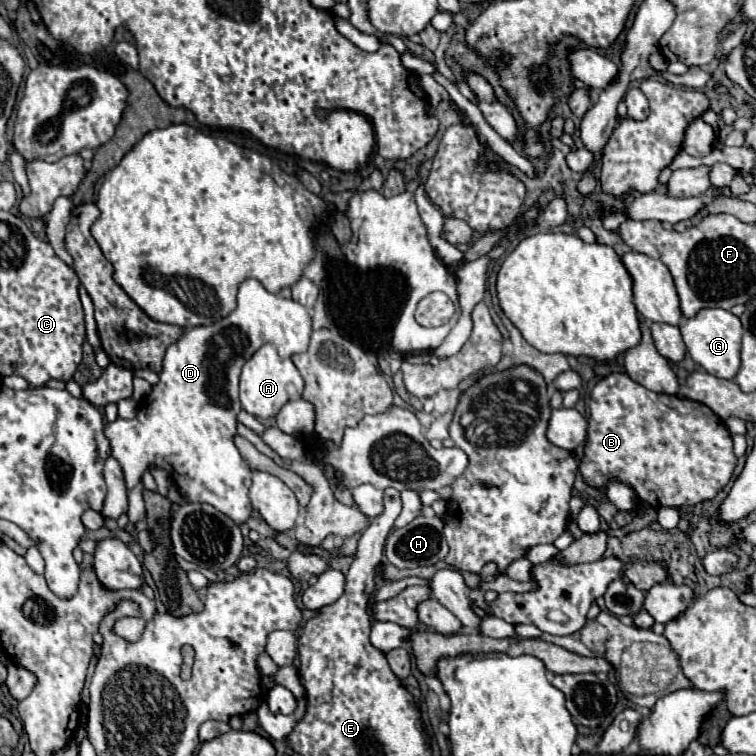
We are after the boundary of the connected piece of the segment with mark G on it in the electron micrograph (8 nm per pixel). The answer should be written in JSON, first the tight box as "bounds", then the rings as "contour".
{"bounds":[680,309,742,379],"contour":[[[700,309],[696,317],[686,319],[680,327],[690,357],[702,365],[710,375],[722,379],[734,379],[740,369],[740,341],[742,323],[726,309]]]}

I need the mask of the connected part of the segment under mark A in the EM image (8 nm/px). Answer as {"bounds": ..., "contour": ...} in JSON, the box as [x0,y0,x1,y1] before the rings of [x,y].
{"bounds":[240,343,304,419],"contour":[[[266,343],[262,345],[244,365],[240,375],[240,401],[242,409],[260,417],[260,419],[272,419],[278,415],[284,403],[302,397],[304,380],[300,377],[296,365],[292,359],[280,359],[274,345]]]}

